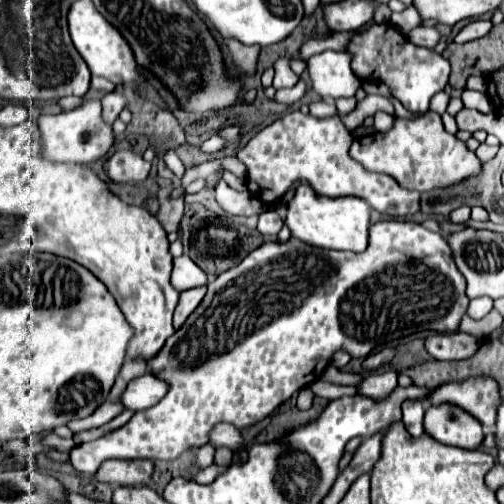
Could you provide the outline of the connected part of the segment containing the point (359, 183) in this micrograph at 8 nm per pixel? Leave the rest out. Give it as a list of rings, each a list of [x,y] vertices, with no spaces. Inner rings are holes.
[[[291,112],[255,134],[247,146],[237,152],[237,158],[247,166],[249,192],[269,206],[281,200],[295,182],[305,180],[319,194],[357,196],[371,208],[395,218],[419,212],[417,192],[407,192],[391,176],[363,170],[361,164],[355,164],[349,158],[347,152],[352,142],[353,137],[339,116],[315,118],[311,114]]]

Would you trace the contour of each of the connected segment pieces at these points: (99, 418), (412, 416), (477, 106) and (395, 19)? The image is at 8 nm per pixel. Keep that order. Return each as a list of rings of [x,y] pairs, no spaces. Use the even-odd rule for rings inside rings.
[[[101,404],[91,416],[81,418],[81,420],[71,420],[71,422],[67,422],[67,428],[71,428],[73,432],[97,428],[97,426],[107,424],[109,420],[113,420],[113,418],[119,416],[121,412],[123,412],[123,406],[121,406],[121,404]]]
[[[405,400],[403,402],[403,424],[407,428],[407,432],[415,438],[421,438],[425,434],[423,430],[423,416],[425,416],[425,408],[421,400]]]
[[[463,90],[461,100],[463,100],[465,108],[471,108],[471,110],[477,110],[477,112],[483,112],[483,114],[491,112],[491,102],[489,102],[487,94],[473,92],[473,90]]]
[[[411,4],[407,10],[403,10],[403,12],[397,12],[397,14],[391,14],[391,24],[399,30],[399,32],[403,32],[403,34],[409,34],[413,28],[417,28],[417,26],[421,26],[421,16],[419,16],[419,12],[417,12],[417,8]]]

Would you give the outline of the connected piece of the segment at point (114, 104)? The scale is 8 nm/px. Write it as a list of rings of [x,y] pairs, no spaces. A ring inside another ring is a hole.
[[[117,90],[105,94],[101,100],[103,100],[103,120],[107,120],[109,124],[113,124],[119,118],[123,108],[127,108],[127,98]]]

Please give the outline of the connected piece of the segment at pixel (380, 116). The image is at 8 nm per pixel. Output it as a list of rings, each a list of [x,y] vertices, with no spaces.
[[[377,112],[373,118],[375,118],[375,122],[373,122],[375,132],[387,132],[391,128],[391,124],[393,124],[393,116],[389,116],[385,112]]]

